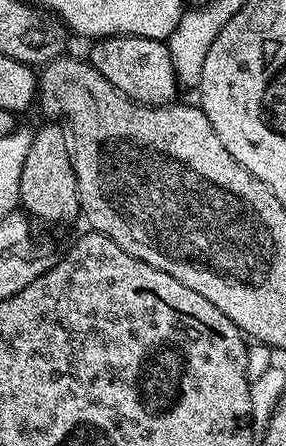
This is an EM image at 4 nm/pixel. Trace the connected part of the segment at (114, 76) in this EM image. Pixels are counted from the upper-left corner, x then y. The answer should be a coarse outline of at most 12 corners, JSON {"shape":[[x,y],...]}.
{"shape":[[137,35],[93,42],[90,62],[135,103],[177,98],[167,42]]}

